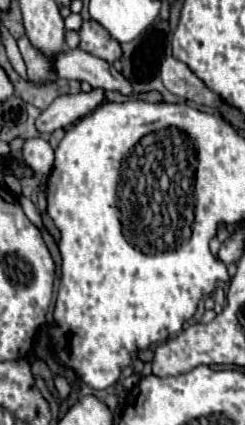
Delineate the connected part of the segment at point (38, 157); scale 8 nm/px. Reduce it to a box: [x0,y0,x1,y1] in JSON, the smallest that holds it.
[21,137,53,175]

